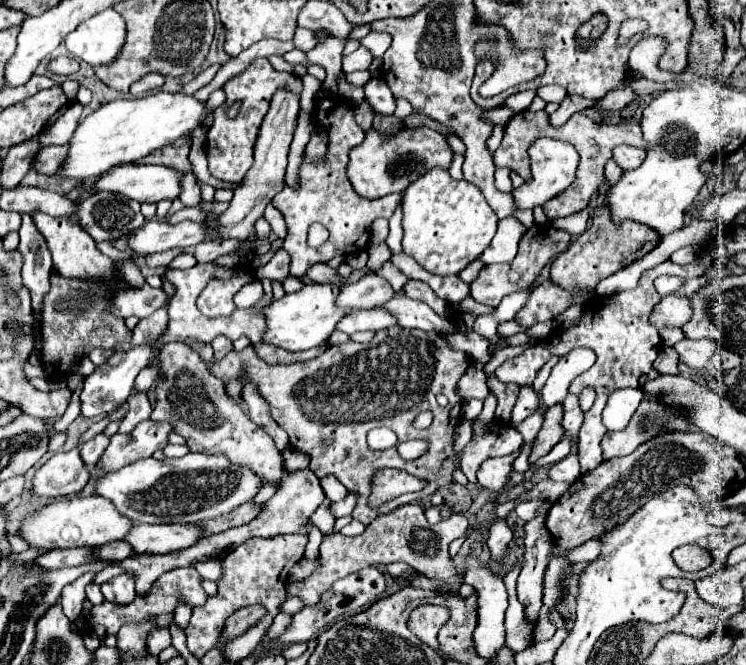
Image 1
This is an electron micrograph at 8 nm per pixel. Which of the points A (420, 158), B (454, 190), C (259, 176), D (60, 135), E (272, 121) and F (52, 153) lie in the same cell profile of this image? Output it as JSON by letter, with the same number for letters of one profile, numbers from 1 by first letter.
{"A":1,"B":2,"C":3,"D":4,"E":3,"F":5}

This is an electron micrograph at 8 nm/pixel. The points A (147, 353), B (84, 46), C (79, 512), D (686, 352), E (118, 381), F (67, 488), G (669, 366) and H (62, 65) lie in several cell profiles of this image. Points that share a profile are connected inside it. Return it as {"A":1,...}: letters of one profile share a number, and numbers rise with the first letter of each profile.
{"A":1,"B":2,"C":3,"D":4,"E":1,"F":5,"G":6,"H":7}

